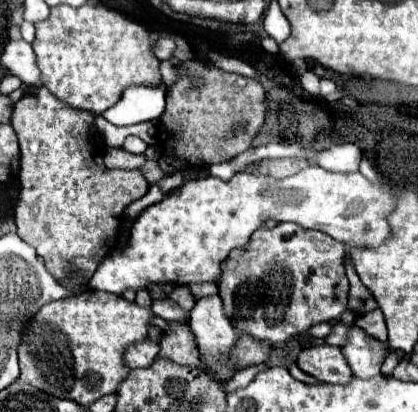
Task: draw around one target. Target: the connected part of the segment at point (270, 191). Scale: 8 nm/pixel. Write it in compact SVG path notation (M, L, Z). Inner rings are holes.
M308 166L302 172L290 178L272 178L266 174L236 174L230 182L222 182L220 178L196 178L186 180L178 190L166 194L162 202L148 206L142 216L138 216L130 230L128 246L118 254L108 254L94 276L90 278L90 286L96 290L106 290L122 296L124 290L142 290L150 284L202 284L216 282L220 278L220 264L228 258L234 248L246 246L252 232L258 230L266 220L276 222L296 222L304 228L326 232L342 244L362 246L362 248L378 248L388 238L392 238L392 230L388 224L388 216L394 212L396 196L382 184L370 182L360 172L330 172L322 170L322 166Z

